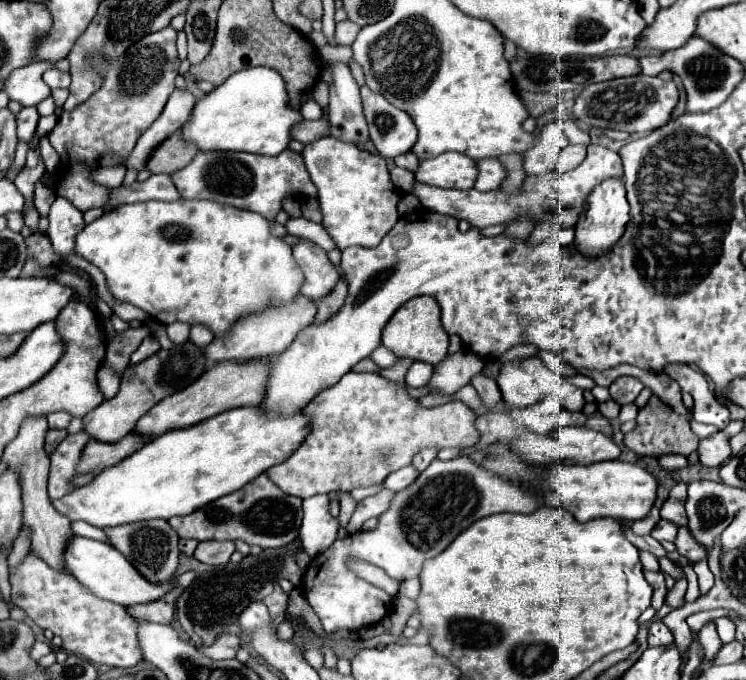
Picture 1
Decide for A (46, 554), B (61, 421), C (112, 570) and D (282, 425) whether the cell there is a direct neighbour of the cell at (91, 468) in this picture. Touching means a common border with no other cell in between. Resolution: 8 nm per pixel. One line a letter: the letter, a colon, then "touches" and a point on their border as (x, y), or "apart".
A: apart
B: apart
C: apart
D: touches (114, 464)

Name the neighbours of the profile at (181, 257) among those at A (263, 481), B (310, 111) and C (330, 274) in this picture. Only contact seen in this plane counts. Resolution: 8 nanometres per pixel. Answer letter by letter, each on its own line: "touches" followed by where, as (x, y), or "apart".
A: apart
B: apart
C: touches (298, 268)

